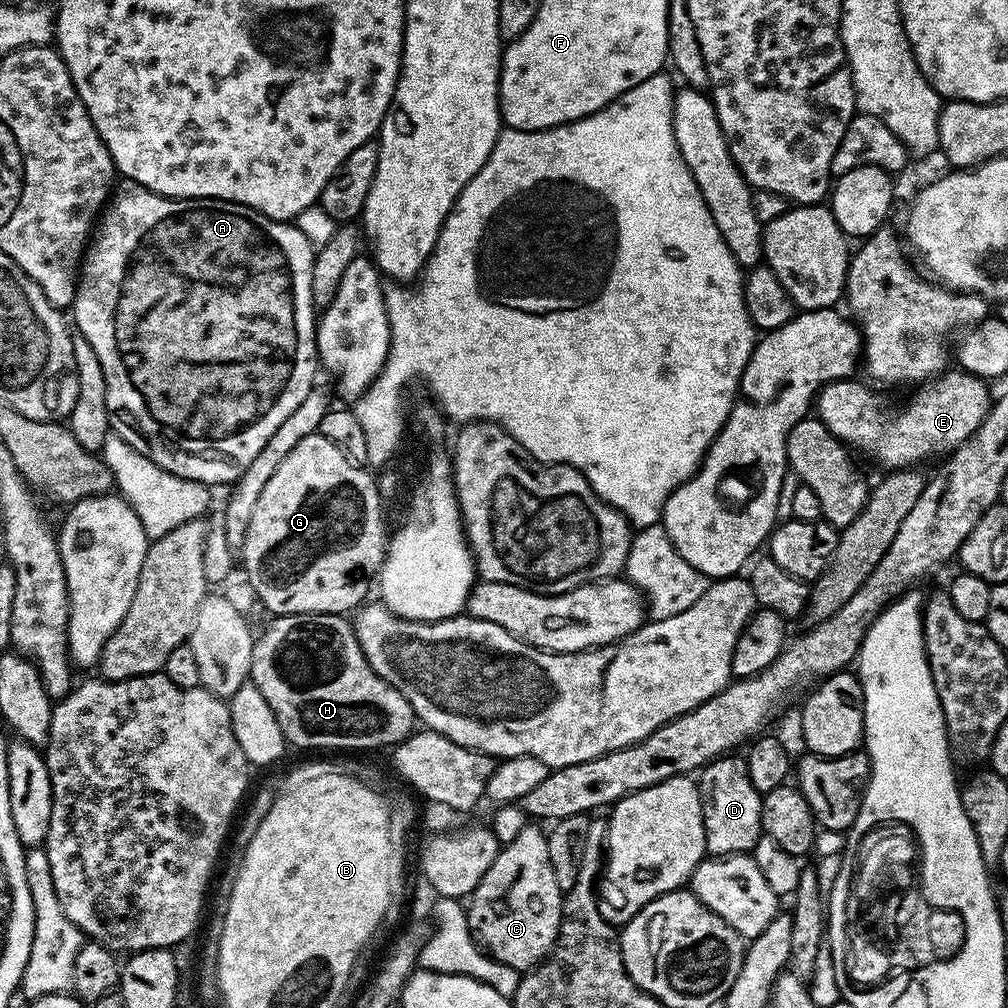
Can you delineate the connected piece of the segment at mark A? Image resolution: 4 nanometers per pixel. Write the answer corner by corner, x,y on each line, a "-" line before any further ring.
121,179
115,185
110,199
98,220
98,227
87,245
78,269
76,303
71,315
76,315
74,327
83,334
86,342
98,354
102,362
102,374
106,378
106,410
108,426
121,436
134,450
138,450
150,462
162,466
175,476
192,480
197,486
212,484
231,485
254,462
262,446
270,442
270,434
302,406
302,398
314,391
312,384
318,373
316,354
316,326
318,312
312,302
312,258
314,247
295,223
271,220
250,206
242,206
229,200
178,200
160,196
143,188
138,182

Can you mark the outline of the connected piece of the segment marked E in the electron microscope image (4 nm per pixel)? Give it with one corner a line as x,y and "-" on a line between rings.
963,370
945,371
935,377
931,382
917,387
916,397
912,402
905,406
904,412
892,413
870,389
863,379
849,378
847,380
831,380
825,388
821,388
816,393
814,401
815,415
828,427
839,440
844,441
845,445
853,449
861,448
864,452
876,456
880,464
885,464
888,470
908,470
919,460
928,460
931,456
936,456
939,452
943,454
951,453
952,449
959,444
966,443
978,430
978,426
988,416
988,409
994,403
994,396
988,393
989,385
981,377
974,376
970,372

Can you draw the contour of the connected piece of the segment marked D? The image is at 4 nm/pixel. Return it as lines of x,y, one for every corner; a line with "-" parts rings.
725,754
713,760
698,776
704,815
704,851
712,858
751,853
762,835
760,830
762,794
750,782
747,759
743,755
736,755
740,754

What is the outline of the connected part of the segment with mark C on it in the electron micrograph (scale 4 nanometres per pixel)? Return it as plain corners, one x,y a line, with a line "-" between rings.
529,826
514,838
514,842
503,845
494,858
490,870
478,882
466,904
468,925
472,937
477,944
493,956
498,962
506,962
506,966
514,966
521,970
535,968
552,950
556,936
560,933
560,906
562,893
558,882
554,882
554,866
550,866
550,850
545,829

